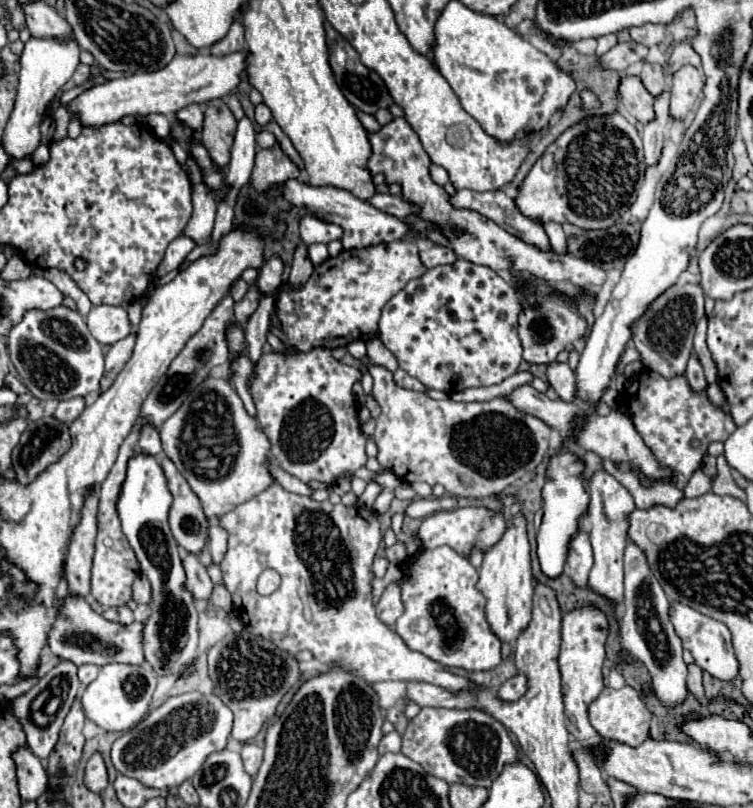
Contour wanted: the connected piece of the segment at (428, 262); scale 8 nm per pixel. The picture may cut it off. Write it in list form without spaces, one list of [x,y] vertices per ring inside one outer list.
[[[436,245],[436,247],[428,249],[428,251],[420,251],[420,259],[422,259],[422,263],[430,269],[430,267],[438,267],[438,265],[454,263],[458,257],[456,257],[456,253],[454,253],[452,249]]]

